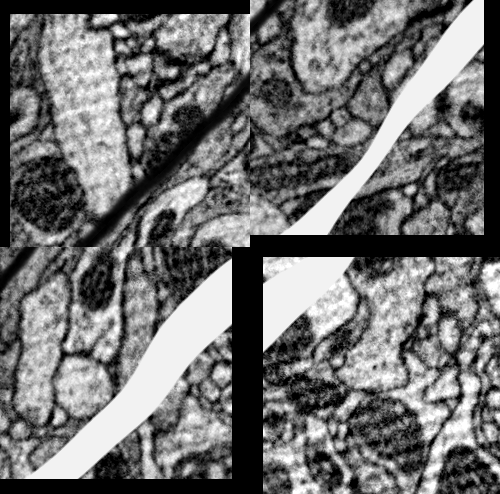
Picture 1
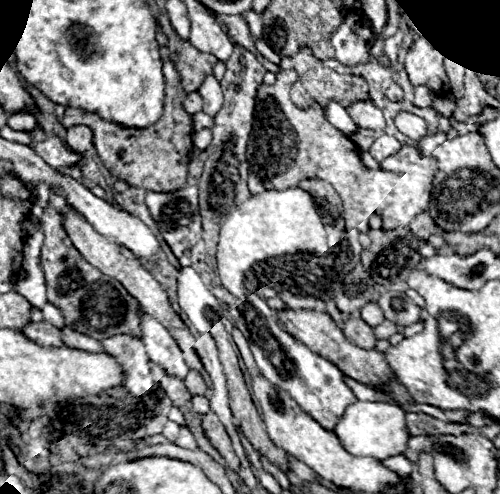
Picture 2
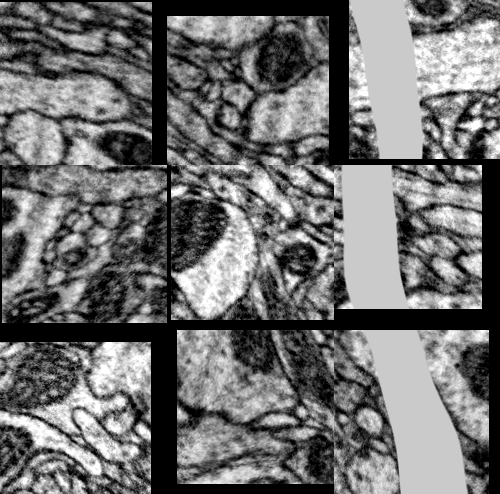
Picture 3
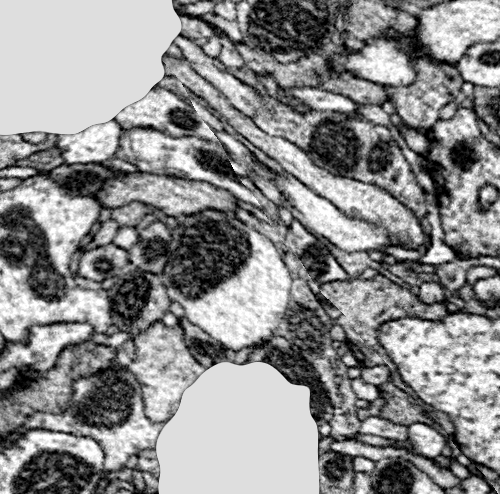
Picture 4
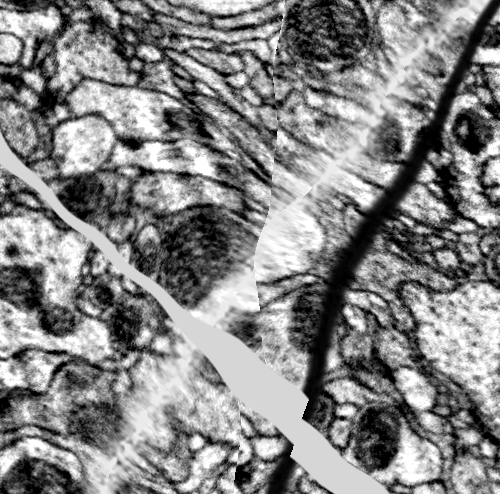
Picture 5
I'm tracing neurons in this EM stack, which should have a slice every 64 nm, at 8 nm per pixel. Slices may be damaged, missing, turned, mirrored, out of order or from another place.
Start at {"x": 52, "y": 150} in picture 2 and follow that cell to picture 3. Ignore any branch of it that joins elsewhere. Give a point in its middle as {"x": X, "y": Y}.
{"x": 434, "y": 244}

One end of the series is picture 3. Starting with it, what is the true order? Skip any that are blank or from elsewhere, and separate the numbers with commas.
3, 1, 2, 4, 5

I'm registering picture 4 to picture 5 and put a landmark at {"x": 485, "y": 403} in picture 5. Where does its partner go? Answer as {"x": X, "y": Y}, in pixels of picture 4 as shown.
{"x": 467, "y": 427}

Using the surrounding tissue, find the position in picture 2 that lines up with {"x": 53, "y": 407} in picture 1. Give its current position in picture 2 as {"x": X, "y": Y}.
{"x": 390, "y": 464}

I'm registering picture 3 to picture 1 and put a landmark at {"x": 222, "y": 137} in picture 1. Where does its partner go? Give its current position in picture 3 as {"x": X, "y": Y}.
{"x": 326, "y": 222}

